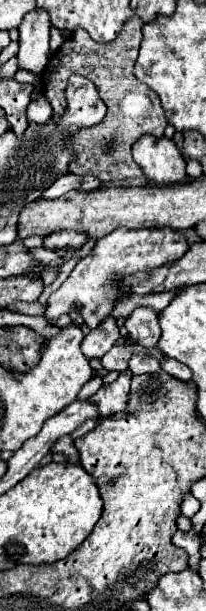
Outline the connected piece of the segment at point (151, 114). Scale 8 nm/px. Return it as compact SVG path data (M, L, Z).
M133 16L123 24L119 36L107 44L95 42L85 30L75 30L65 40L65 44L51 56L51 62L43 72L45 94L49 96L49 102L57 118L65 112L65 88L71 74L81 74L89 78L97 86L101 100L107 104L105 120L87 130L81 128L73 136L71 148L75 150L75 158L69 164L69 170L73 174L91 174L101 182L141 176L141 168L131 158L133 142L139 140L143 134L163 138L167 120L159 96L147 84L139 82L133 74L133 66L139 54L139 42L143 36L141 28L143 22L139 22L139 18Z

